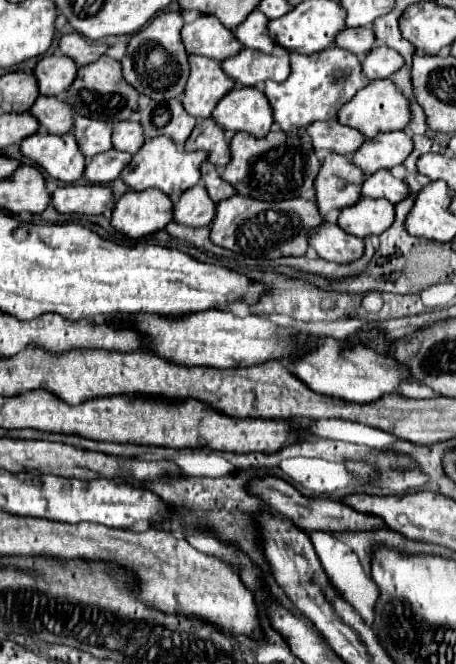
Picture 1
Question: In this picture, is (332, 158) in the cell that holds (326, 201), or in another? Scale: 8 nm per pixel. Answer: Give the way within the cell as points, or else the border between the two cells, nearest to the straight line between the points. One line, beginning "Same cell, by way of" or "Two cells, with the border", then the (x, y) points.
Same cell, by way of (320, 179)

